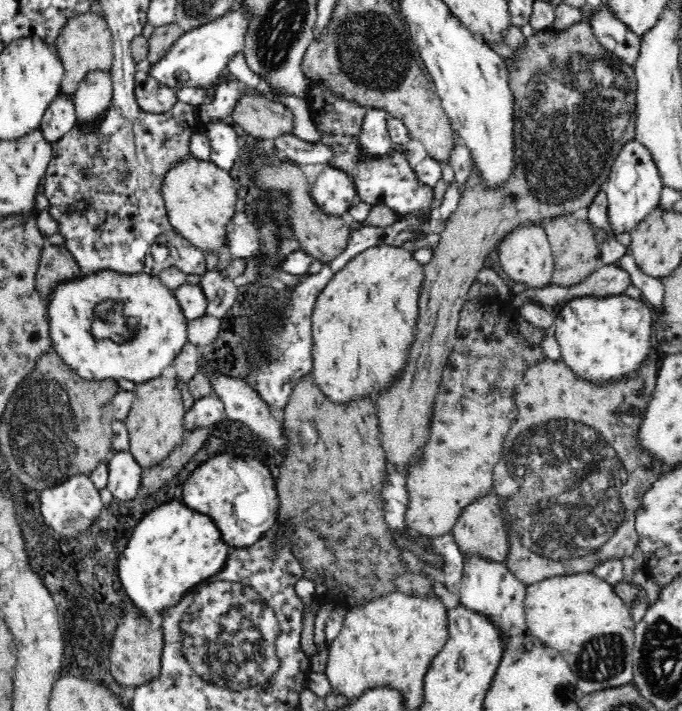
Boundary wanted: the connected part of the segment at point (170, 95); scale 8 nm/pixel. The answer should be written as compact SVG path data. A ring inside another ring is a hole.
M148 72L135 73L134 94L142 110L151 113L166 112L179 101L177 91L156 82Z

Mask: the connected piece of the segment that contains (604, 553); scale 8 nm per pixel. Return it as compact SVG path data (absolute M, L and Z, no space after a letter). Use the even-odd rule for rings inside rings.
M652 349L648 356L640 363L637 371L631 375L624 375L606 382L588 381L574 374L570 366L562 359L552 360L546 357L525 368L524 376L518 380L514 387L514 405L517 409L517 418L504 440L503 453L500 460L493 468L492 492L500 497L504 507L506 533L508 536L508 551L505 556L505 565L518 580L527 587L551 576L573 575L574 573L587 573L602 566L606 560L612 558L630 558L639 542L639 535L635 527L635 516L641 504L642 497L663 472L663 461L656 455L650 455L639 440L640 428L644 421L647 406L652 399L652 394L658 378L658 357L656 349Z

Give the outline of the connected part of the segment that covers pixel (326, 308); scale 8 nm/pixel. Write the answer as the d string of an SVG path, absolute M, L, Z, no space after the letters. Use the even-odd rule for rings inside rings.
M389 244L369 246L366 250L358 252L358 254L355 254L351 259L348 259L344 263L344 266L339 268L337 272L334 272L334 274L332 274L326 281L325 287L320 290L312 307L311 331L313 338L313 370L310 373L312 377L314 377L316 386L320 387L322 392L324 392L330 400L336 404L346 404L346 402L350 402L350 400L356 400L356 397L359 397L360 395L366 395L370 397L371 400L375 401L378 392L384 391L391 383L391 380L399 374L401 368L405 367L407 352L409 351L408 347L414 338L415 322L418 314L417 302L422 288L422 281L423 265L414 259L413 253L402 249L401 246L399 247Z

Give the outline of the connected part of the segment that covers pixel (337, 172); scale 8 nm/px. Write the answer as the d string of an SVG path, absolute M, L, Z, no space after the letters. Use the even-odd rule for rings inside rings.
M327 164L311 184L313 202L326 214L341 216L358 199L352 176L336 165Z

